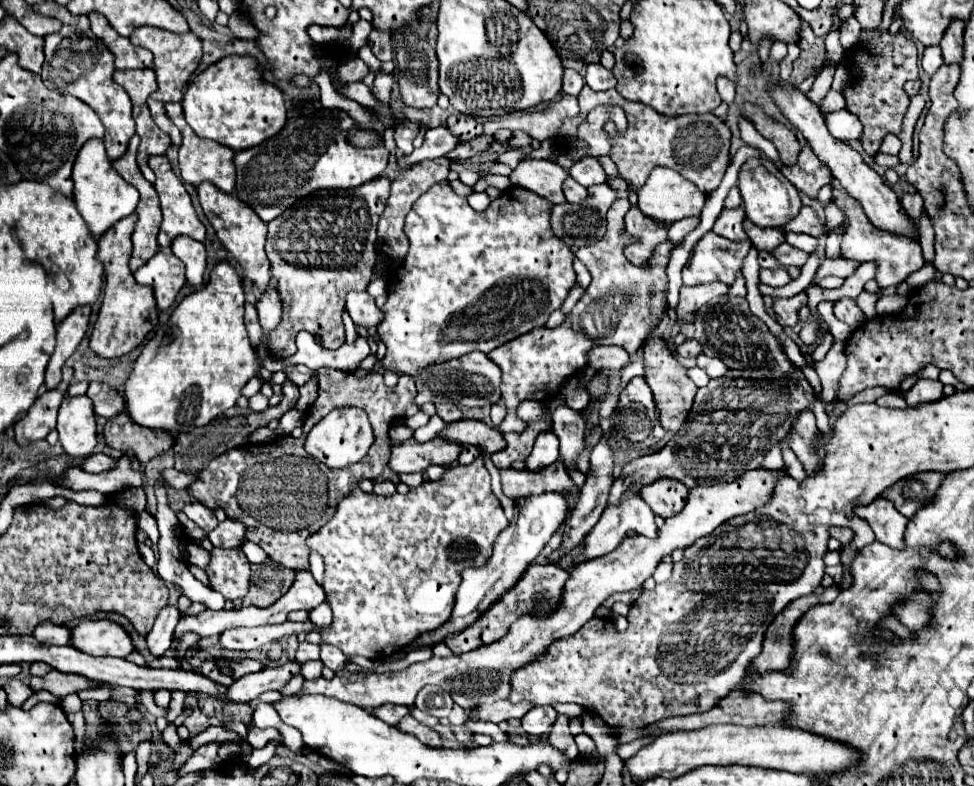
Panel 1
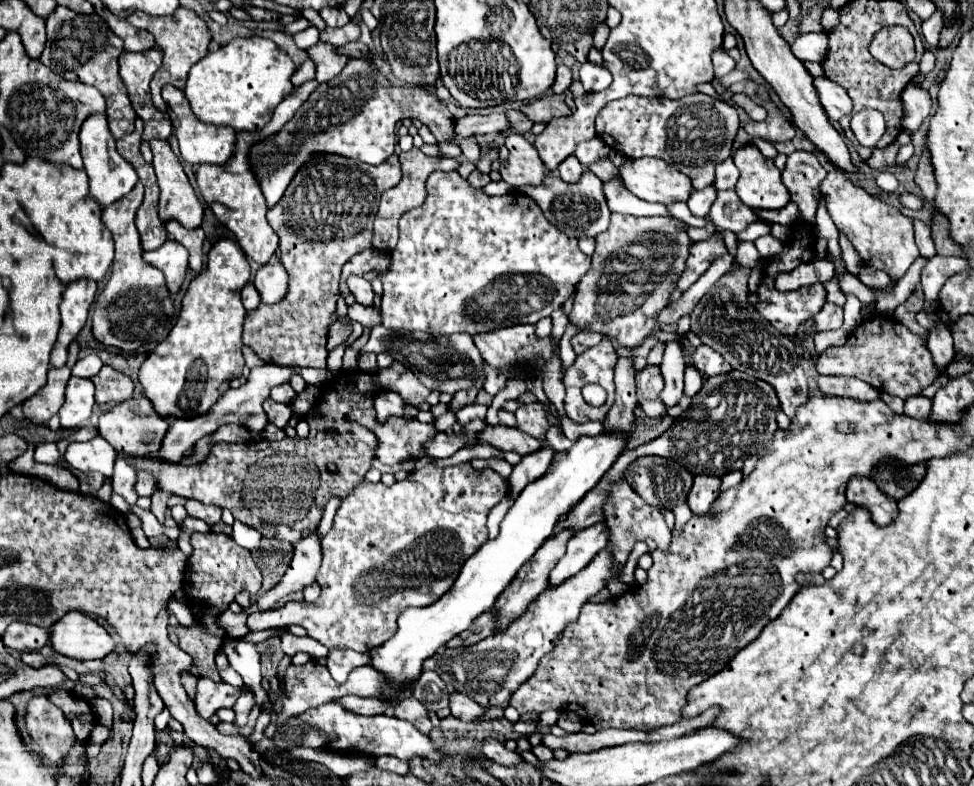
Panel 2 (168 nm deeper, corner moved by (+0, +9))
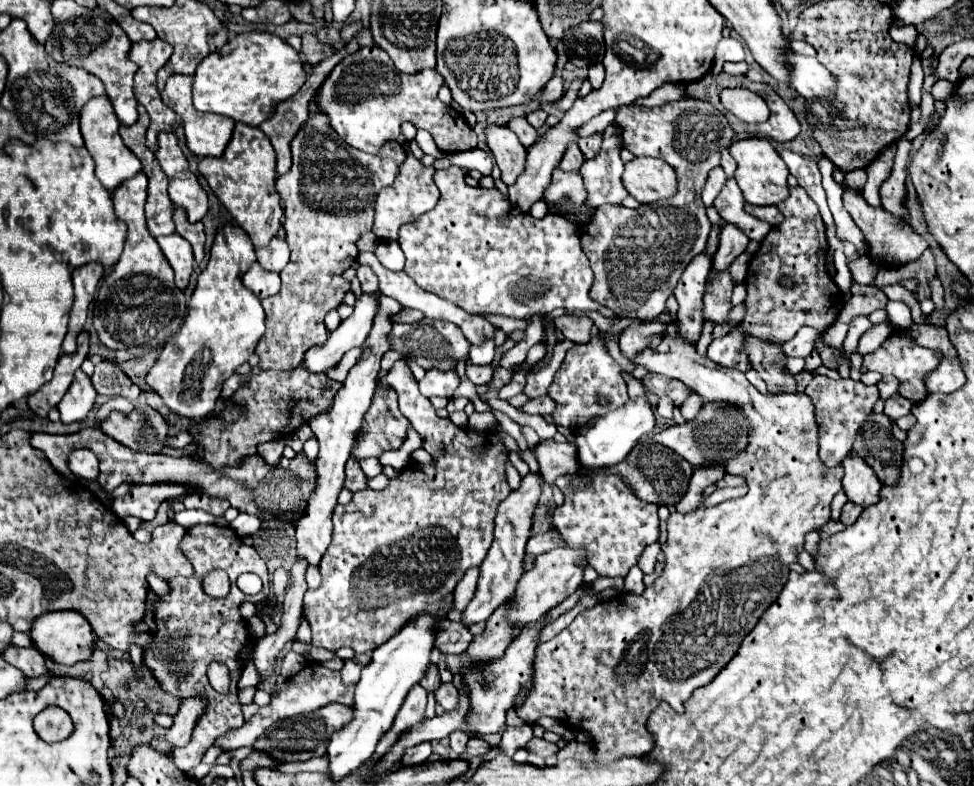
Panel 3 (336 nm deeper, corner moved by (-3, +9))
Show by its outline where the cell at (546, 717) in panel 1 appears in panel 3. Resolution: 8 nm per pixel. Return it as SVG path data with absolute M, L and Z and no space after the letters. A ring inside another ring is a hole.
M520 725L520 727L506 727L502 733L500 747L502 751L512 757L518 747L524 747L532 739L532 725Z

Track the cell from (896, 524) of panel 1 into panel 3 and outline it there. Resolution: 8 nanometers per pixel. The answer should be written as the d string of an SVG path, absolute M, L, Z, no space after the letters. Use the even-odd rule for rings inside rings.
M848 455L842 461L842 465L844 465L842 487L846 497L862 507L876 503L880 499L882 483L874 475L874 471L858 455Z

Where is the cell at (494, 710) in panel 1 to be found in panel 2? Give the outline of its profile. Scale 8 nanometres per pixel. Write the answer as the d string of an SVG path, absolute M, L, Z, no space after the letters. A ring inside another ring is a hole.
M453 691L449 695L449 709L451 709L453 717L457 717L459 721L465 721L465 723L471 723L471 721L475 721L475 717L485 713L485 709L481 709L481 705L477 705L471 697L457 693L457 691Z

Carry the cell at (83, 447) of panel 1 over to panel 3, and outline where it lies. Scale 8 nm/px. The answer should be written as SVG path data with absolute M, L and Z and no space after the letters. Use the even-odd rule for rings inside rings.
M78 369L74 373L74 381L72 381L68 393L64 395L64 401L60 401L60 405L58 405L62 423L74 423L74 421L86 419L90 409L94 407L96 395L98 393L92 387L90 377Z

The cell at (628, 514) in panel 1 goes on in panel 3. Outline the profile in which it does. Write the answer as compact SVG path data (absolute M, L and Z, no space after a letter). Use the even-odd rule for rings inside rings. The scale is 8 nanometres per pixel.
M562 547L562 549L552 549L548 553L542 553L536 559L534 569L526 571L524 577L518 583L518 589L514 593L512 601L512 611L508 613L508 619L516 625L524 625L530 621L536 621L540 615L548 613L548 609L560 605L566 597L570 597L582 583L584 577L584 567L588 565L584 557L584 549L572 549L572 547Z

